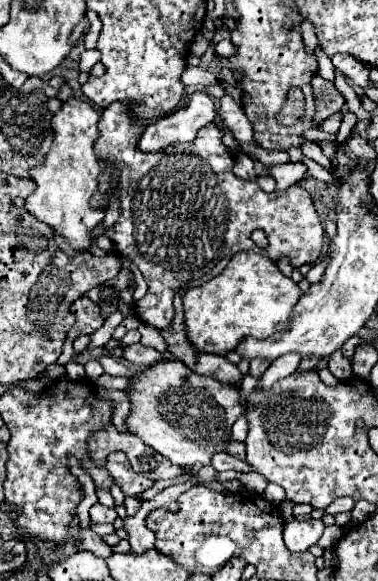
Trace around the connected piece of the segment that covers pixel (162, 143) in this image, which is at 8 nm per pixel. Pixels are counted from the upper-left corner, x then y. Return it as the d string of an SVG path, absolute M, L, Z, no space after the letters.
M195 92L187 96L185 104L175 110L171 116L159 118L157 122L149 124L143 136L137 142L141 152L161 152L169 144L177 142L191 142L195 140L197 132L213 122L215 118L215 104L213 98L205 92Z

